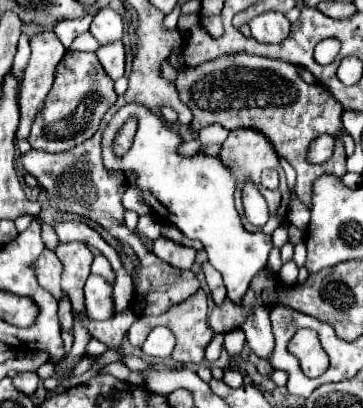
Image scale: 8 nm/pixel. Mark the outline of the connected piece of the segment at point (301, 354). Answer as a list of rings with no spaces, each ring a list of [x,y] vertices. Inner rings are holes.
[[[298,330],[292,336],[288,350],[296,354],[306,376],[320,376],[328,370],[328,354],[320,346],[318,334],[314,330]]]

